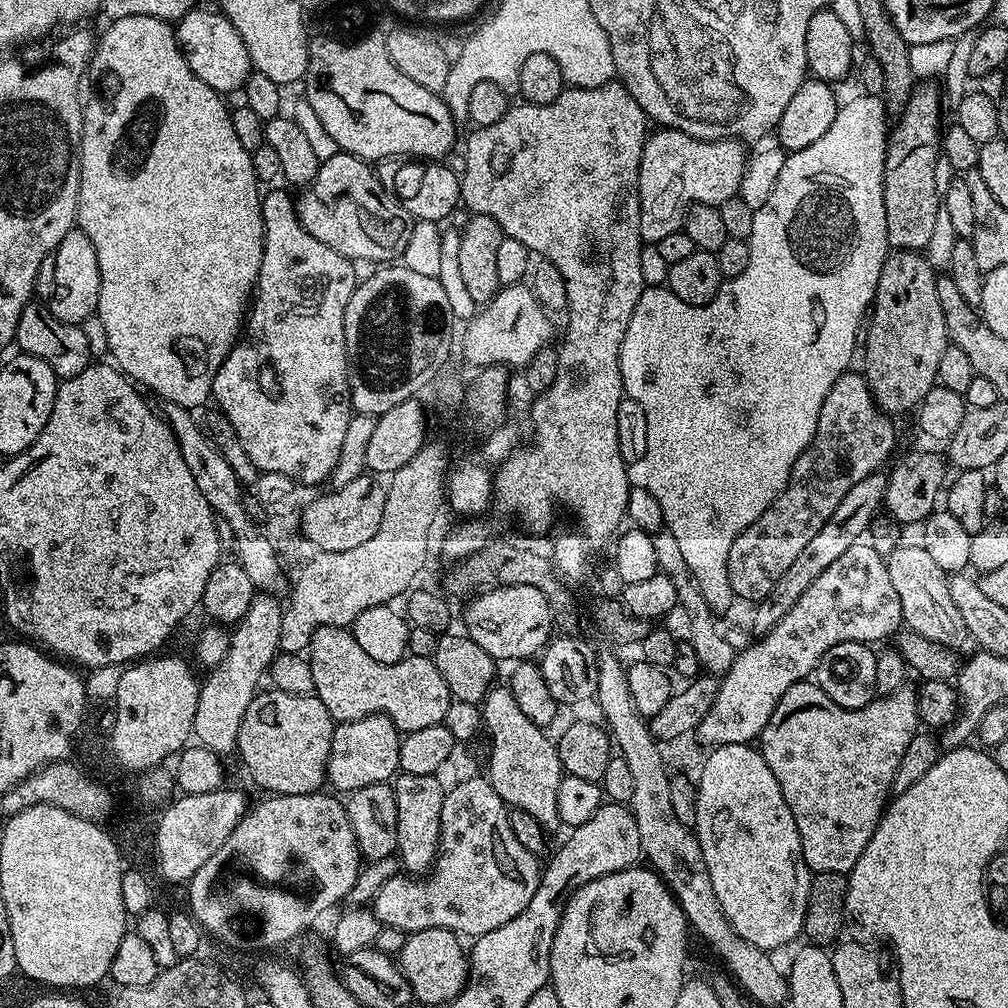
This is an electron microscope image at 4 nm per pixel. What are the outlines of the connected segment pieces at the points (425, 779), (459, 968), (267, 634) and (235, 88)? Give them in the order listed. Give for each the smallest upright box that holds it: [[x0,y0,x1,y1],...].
[[392,772,446,873],[398,928,469,1006],[192,594,284,757],[175,8,254,94]]

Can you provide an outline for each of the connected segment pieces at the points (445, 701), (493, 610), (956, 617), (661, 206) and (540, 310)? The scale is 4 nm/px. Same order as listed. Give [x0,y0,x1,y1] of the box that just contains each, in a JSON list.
[[306,624,453,734],[464,586,554,662],[886,543,969,648],[638,128,749,246],[464,283,552,369]]

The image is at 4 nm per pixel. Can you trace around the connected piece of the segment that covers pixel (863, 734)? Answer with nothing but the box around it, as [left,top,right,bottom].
[758,682,921,874]

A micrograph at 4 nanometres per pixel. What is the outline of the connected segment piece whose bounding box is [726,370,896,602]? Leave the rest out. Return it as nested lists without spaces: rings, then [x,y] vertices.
[[[859,371],[843,372],[830,386],[826,402],[818,414],[818,426],[812,447],[802,450],[790,478],[778,498],[742,534],[732,538],[726,570],[733,597],[758,602],[774,590],[778,578],[806,550],[814,534],[826,526],[838,502],[846,498],[850,486],[870,474],[881,471],[896,446],[893,417],[876,405],[868,382]]]

